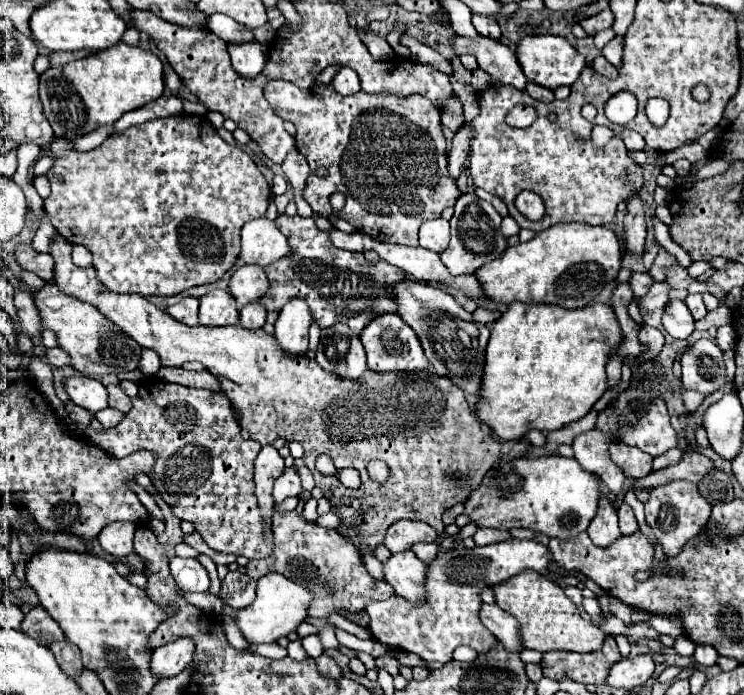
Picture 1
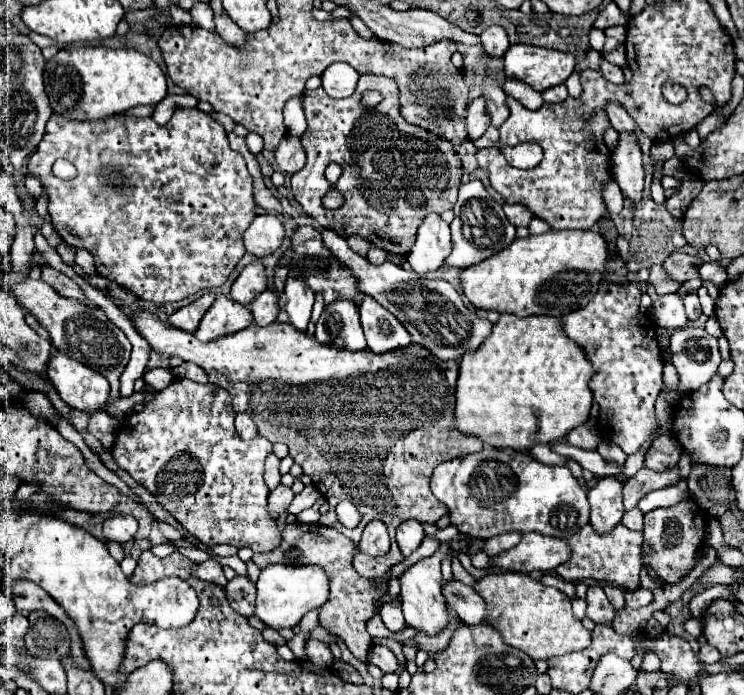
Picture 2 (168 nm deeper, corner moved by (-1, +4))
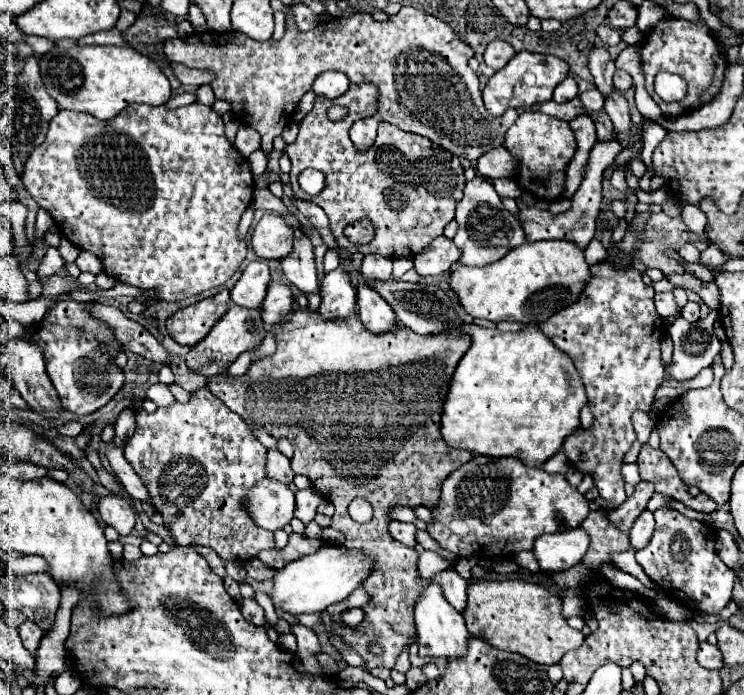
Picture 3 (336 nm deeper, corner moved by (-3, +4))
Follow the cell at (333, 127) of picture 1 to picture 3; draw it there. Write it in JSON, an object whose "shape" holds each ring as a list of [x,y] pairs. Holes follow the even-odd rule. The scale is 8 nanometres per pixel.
{"shape":[[[360,83],[350,85],[350,89],[336,101],[316,97],[312,111],[300,123],[296,141],[286,147],[286,153],[292,161],[290,185],[296,199],[312,201],[324,209],[340,247],[348,249],[350,253],[378,253],[390,259],[414,257],[434,237],[442,235],[446,223],[454,219],[454,209],[466,183],[464,169],[456,155],[440,149],[426,137],[404,133],[388,121],[380,121],[376,141],[366,151],[358,151],[348,131],[356,119],[372,117],[378,113],[378,95],[380,93],[376,85]],[[334,103],[348,107],[350,113],[344,121],[334,123],[326,117],[328,107]],[[308,167],[322,171],[326,177],[326,187],[314,197],[306,195],[298,185],[298,175]],[[360,219],[372,221],[376,229],[372,243],[356,245],[344,237],[344,227]]]}

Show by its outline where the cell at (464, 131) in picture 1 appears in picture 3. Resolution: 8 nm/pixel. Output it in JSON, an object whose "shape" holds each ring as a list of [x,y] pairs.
{"shape":[[[530,51],[516,53],[502,69],[498,69],[482,91],[484,105],[494,117],[502,115],[508,107],[532,107],[540,101],[550,101],[554,87],[568,77],[568,63],[554,55],[538,55]]]}

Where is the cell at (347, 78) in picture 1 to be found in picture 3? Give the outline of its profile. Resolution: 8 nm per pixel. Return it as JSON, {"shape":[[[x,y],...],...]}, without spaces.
{"shape":[[[326,71],[314,81],[312,91],[316,95],[328,97],[328,99],[336,99],[336,97],[344,95],[348,91],[348,87],[350,87],[350,81],[348,81],[348,77],[344,77],[344,73],[340,73],[340,71]]]}

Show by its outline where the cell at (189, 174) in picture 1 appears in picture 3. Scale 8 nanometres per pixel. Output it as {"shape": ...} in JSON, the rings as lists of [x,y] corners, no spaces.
{"shape":[[[198,103],[178,109],[130,105],[128,109],[124,109],[124,113],[120,113],[120,117],[114,117],[112,121],[100,121],[88,113],[60,109],[56,117],[50,121],[50,129],[44,143],[38,145],[24,163],[22,181],[26,191],[34,197],[34,201],[54,217],[62,237],[66,237],[78,249],[94,253],[102,261],[106,275],[114,277],[116,281],[128,283],[140,291],[156,291],[156,299],[160,301],[182,301],[186,297],[224,285],[238,271],[238,267],[246,257],[246,239],[238,237],[238,223],[246,207],[252,203],[254,175],[250,171],[248,159],[226,139],[224,123],[220,115],[212,111],[212,107]]]}

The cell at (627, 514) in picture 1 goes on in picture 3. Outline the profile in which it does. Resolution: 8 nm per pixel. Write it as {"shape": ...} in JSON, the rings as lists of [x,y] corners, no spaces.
{"shape":[[[642,511],[640,517],[634,521],[632,529],[630,529],[630,541],[634,549],[642,549],[644,545],[648,545],[648,539],[652,537],[654,531],[654,515],[650,511]]]}

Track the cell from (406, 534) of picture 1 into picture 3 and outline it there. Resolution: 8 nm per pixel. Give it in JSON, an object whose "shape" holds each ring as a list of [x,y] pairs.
{"shape":[[[392,521],[390,523],[390,533],[394,539],[398,539],[400,543],[404,543],[406,547],[416,547],[416,525],[414,523],[400,523],[400,521]]]}

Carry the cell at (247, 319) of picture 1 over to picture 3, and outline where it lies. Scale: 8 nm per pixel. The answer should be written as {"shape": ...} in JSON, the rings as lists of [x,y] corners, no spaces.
{"shape":[[[270,283],[268,285],[268,293],[266,293],[266,299],[260,307],[260,313],[262,313],[262,321],[266,325],[274,325],[274,323],[280,323],[292,309],[292,303],[294,303],[294,297],[292,297],[292,291],[288,285],[284,283]]]}

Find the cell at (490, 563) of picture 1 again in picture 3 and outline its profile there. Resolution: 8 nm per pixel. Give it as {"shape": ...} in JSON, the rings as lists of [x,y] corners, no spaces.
{"shape":[[[578,527],[562,533],[536,537],[532,553],[538,559],[542,571],[558,573],[580,563],[588,545],[590,545],[588,533],[584,533],[584,529]]]}

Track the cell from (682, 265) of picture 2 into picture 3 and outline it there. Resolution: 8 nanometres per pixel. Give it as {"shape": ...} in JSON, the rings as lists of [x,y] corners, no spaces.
{"shape":[[[710,245],[708,249],[704,249],[702,251],[702,255],[700,255],[700,265],[702,267],[708,267],[708,269],[712,269],[712,267],[720,267],[724,261],[726,261],[728,257],[724,255],[724,253],[720,253],[720,249],[716,249],[716,245]]]}

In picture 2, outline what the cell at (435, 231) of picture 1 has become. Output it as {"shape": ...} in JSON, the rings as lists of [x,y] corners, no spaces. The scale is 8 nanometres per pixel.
{"shape":[[[432,213],[420,225],[416,243],[406,255],[406,261],[418,275],[424,275],[442,267],[444,259],[450,255],[450,249],[450,227],[440,219],[440,215]]]}

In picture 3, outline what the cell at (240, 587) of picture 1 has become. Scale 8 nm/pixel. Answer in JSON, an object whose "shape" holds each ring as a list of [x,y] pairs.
{"shape":[[[240,599],[240,613],[244,613],[244,619],[248,619],[254,625],[266,625],[266,617],[262,607],[254,599]]]}

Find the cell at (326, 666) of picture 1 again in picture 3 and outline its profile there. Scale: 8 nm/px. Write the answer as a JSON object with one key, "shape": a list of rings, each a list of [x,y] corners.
{"shape":[[[292,625],[292,633],[298,639],[298,655],[300,657],[310,657],[310,655],[320,653],[320,643],[312,629],[308,629],[304,625]]]}

